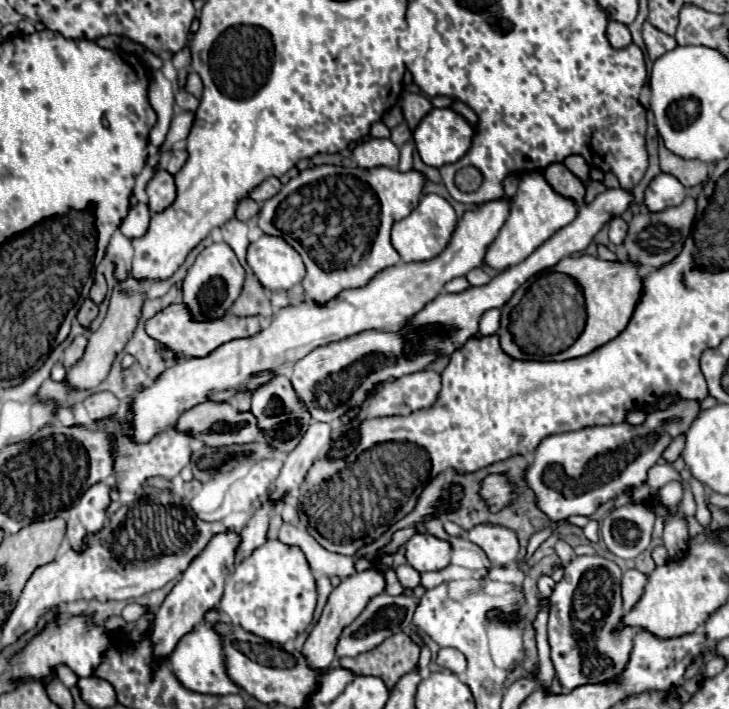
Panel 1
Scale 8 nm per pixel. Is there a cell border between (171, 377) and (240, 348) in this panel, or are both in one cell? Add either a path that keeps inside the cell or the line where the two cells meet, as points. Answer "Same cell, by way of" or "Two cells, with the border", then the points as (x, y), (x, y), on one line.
Same cell, by way of (209, 373)

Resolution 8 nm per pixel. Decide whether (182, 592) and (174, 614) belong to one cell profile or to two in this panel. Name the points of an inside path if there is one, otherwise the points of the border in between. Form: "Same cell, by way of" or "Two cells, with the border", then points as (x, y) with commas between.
Same cell, by way of (178, 603)

